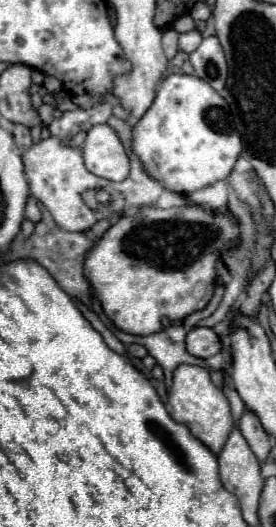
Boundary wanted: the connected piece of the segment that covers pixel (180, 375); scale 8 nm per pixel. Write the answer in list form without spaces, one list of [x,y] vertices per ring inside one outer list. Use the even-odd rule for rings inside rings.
[[[179,365],[173,371],[173,387],[169,391],[167,411],[177,423],[187,425],[189,431],[201,443],[205,443],[213,453],[219,453],[219,449],[223,449],[223,441],[227,441],[227,437],[235,425],[227,397],[223,395],[223,391],[219,387],[215,387],[211,383],[209,371],[203,367],[197,367],[197,365]]]

